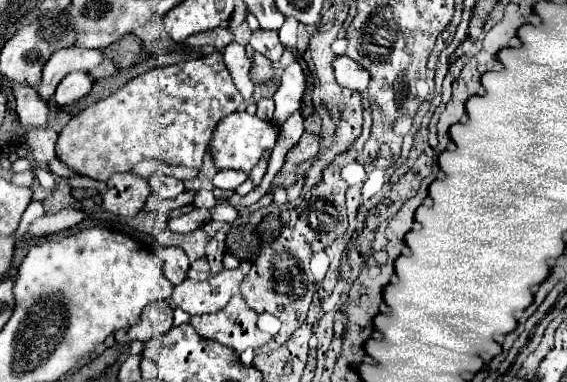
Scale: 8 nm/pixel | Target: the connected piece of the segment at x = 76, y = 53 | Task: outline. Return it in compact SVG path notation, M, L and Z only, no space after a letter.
M68 47L56 51L50 61L44 65L42 81L36 87L36 93L42 101L50 101L58 83L72 71L90 71L104 59L102 51L96 49L82 49L82 47Z

